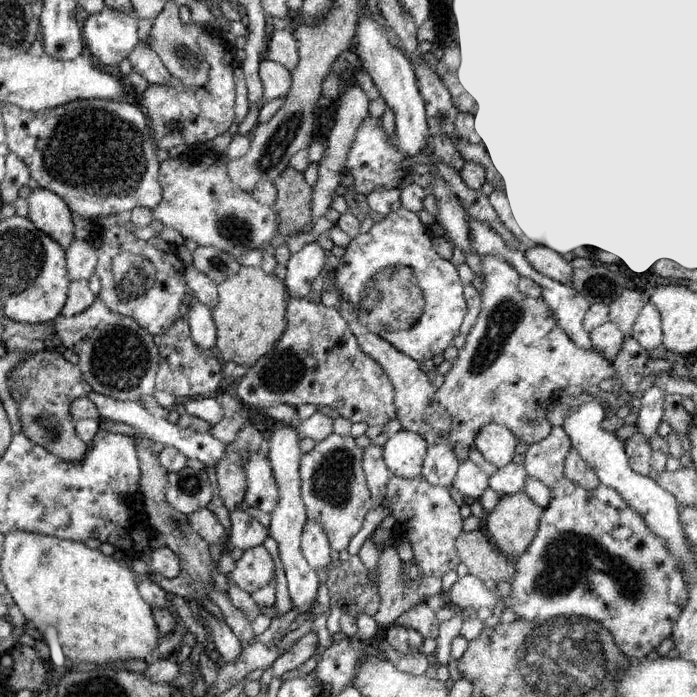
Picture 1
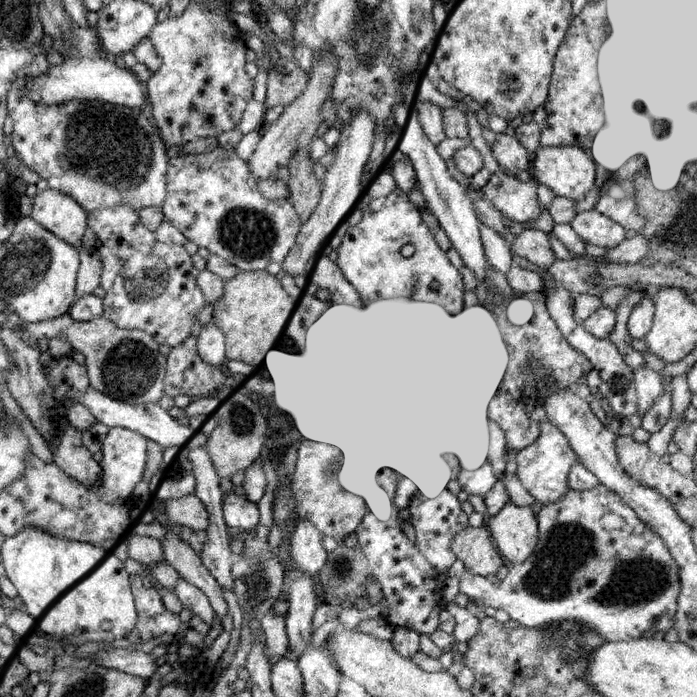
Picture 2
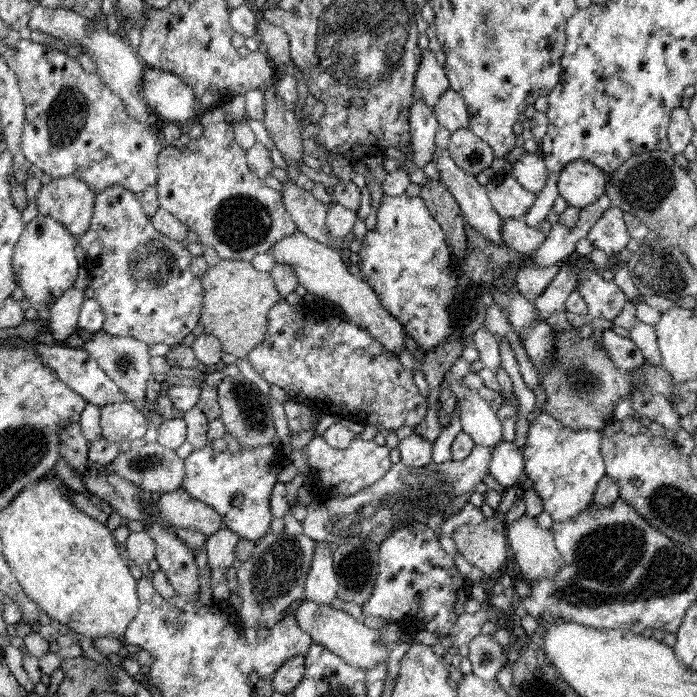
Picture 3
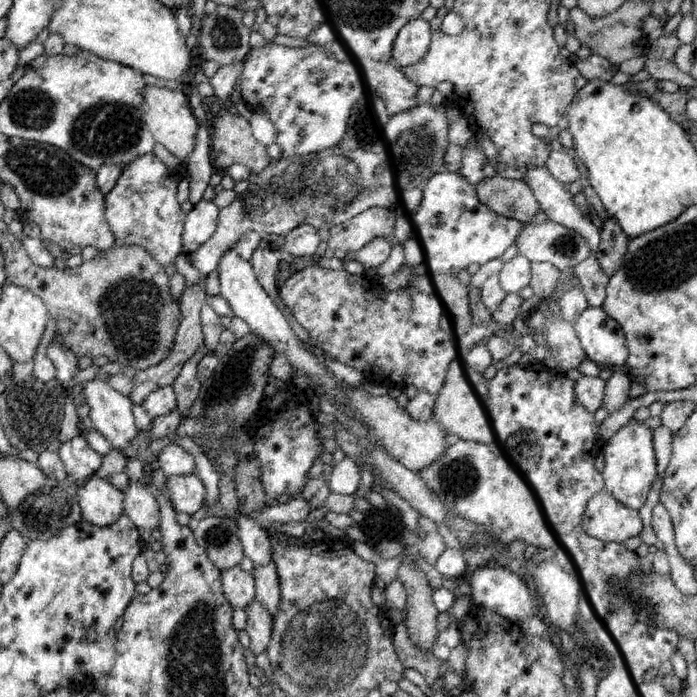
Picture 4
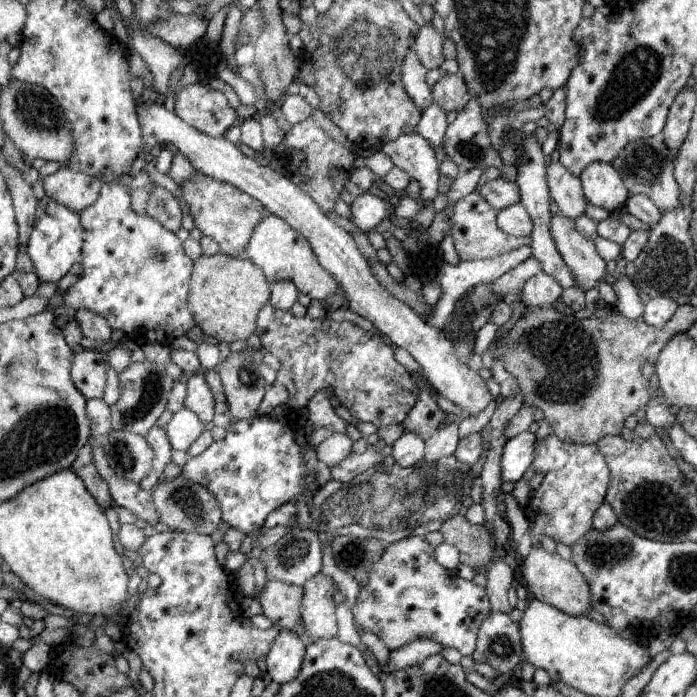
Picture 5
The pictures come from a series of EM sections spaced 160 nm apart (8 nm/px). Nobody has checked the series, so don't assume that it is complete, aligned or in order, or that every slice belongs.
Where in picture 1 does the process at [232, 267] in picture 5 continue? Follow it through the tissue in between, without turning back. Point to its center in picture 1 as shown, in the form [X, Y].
[251, 316]

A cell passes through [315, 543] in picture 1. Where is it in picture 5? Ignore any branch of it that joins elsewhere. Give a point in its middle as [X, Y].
[318, 612]

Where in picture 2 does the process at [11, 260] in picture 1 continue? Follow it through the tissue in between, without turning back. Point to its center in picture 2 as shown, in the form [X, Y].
[36, 272]

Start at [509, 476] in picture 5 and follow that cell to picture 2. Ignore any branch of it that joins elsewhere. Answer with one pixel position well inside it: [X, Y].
[477, 477]

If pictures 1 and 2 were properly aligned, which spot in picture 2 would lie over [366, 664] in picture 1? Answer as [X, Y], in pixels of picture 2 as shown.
[363, 659]

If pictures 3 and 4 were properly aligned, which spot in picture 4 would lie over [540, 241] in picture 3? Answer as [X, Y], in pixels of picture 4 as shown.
[152, 447]

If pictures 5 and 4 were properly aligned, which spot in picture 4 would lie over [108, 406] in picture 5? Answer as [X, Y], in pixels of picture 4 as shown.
[583, 305]

